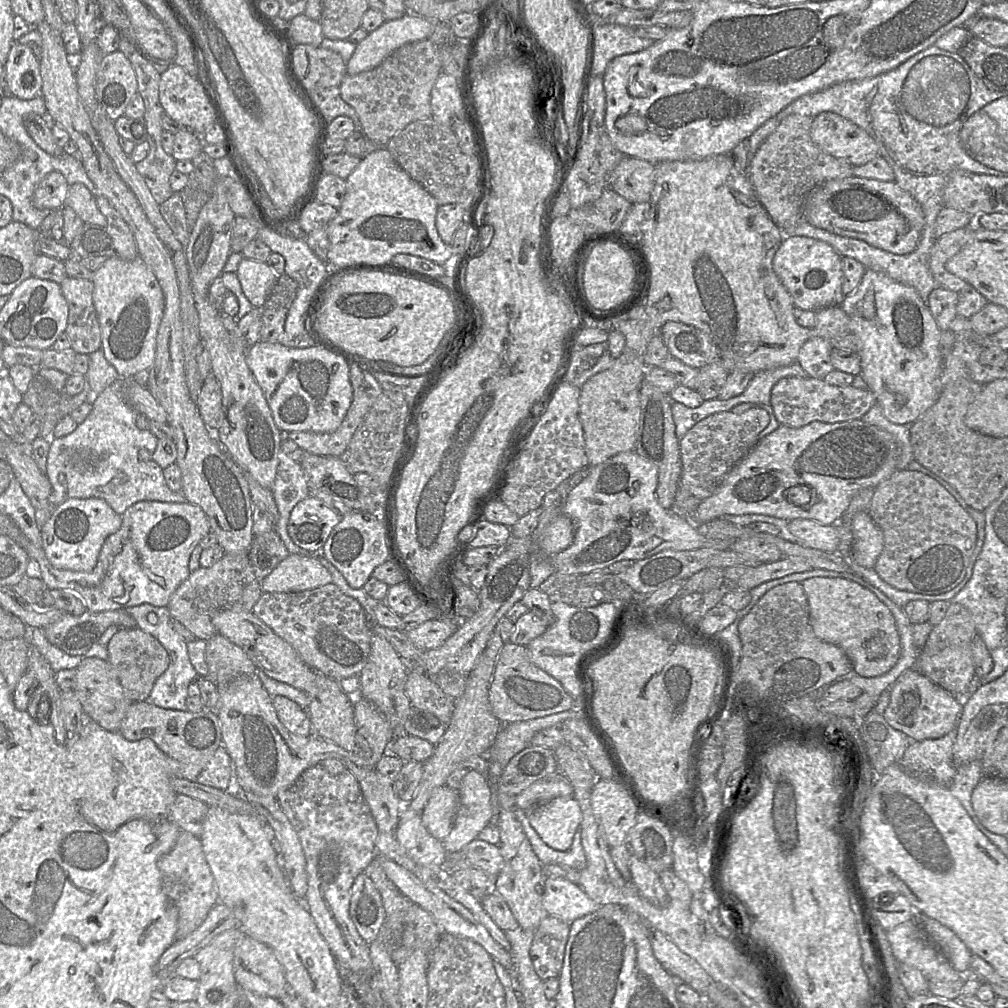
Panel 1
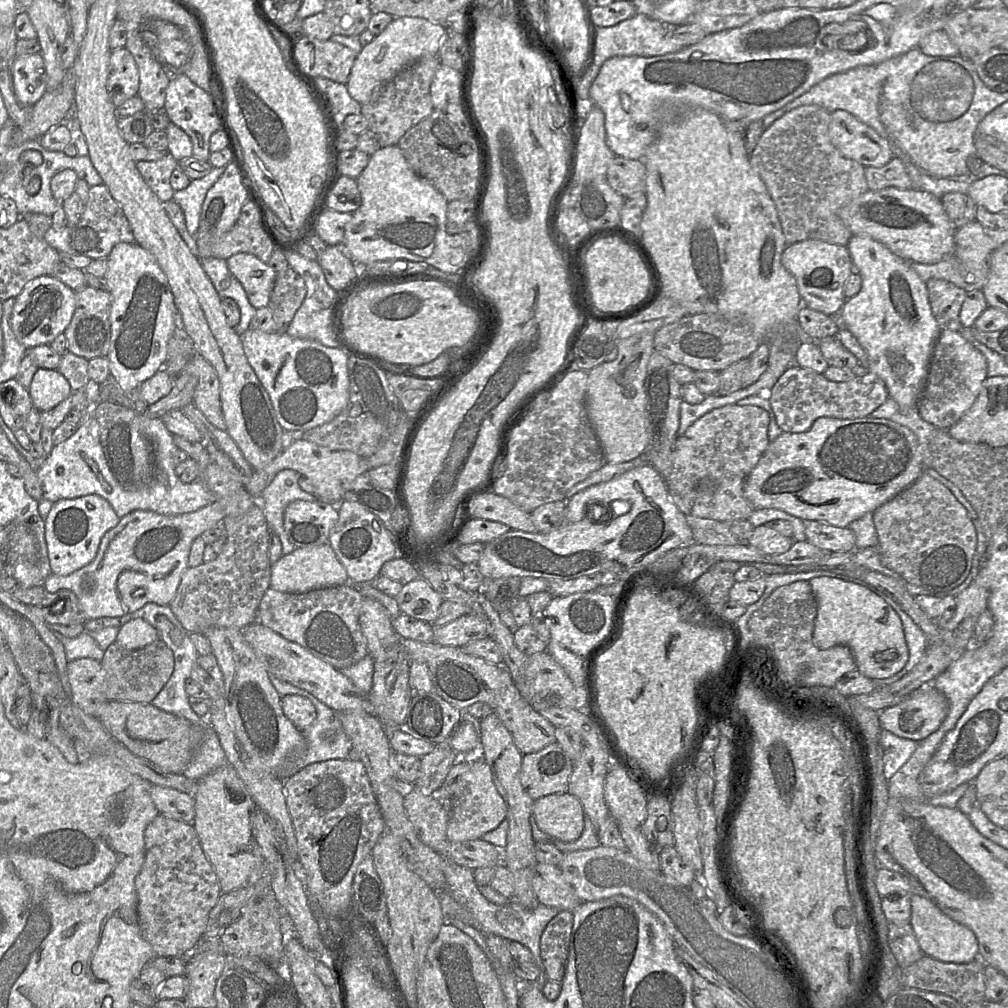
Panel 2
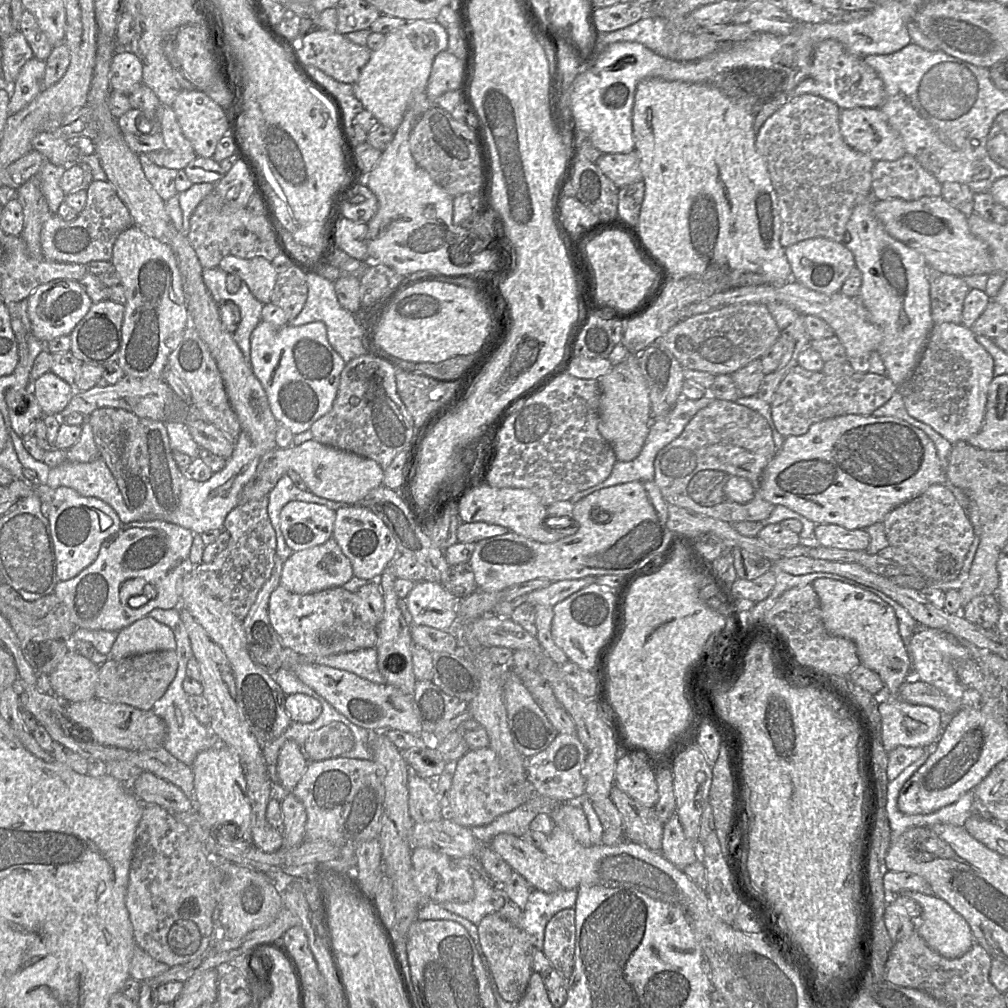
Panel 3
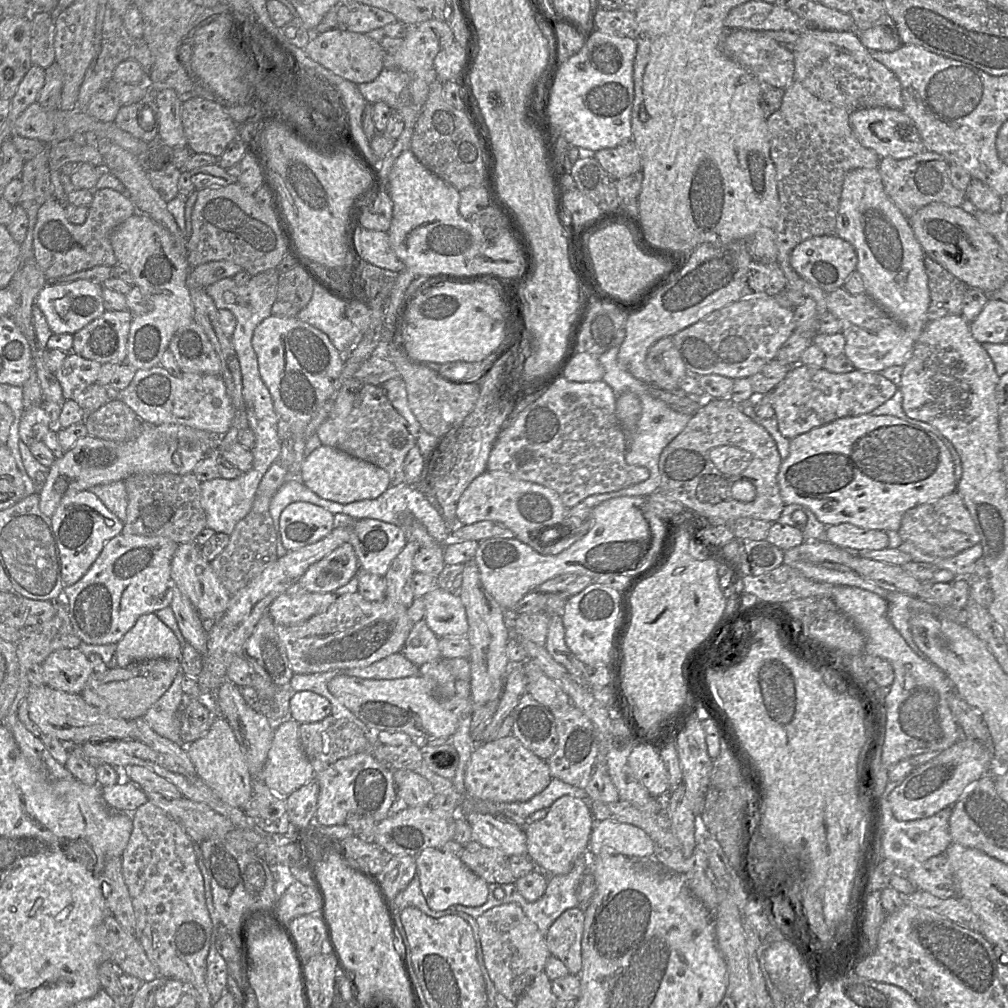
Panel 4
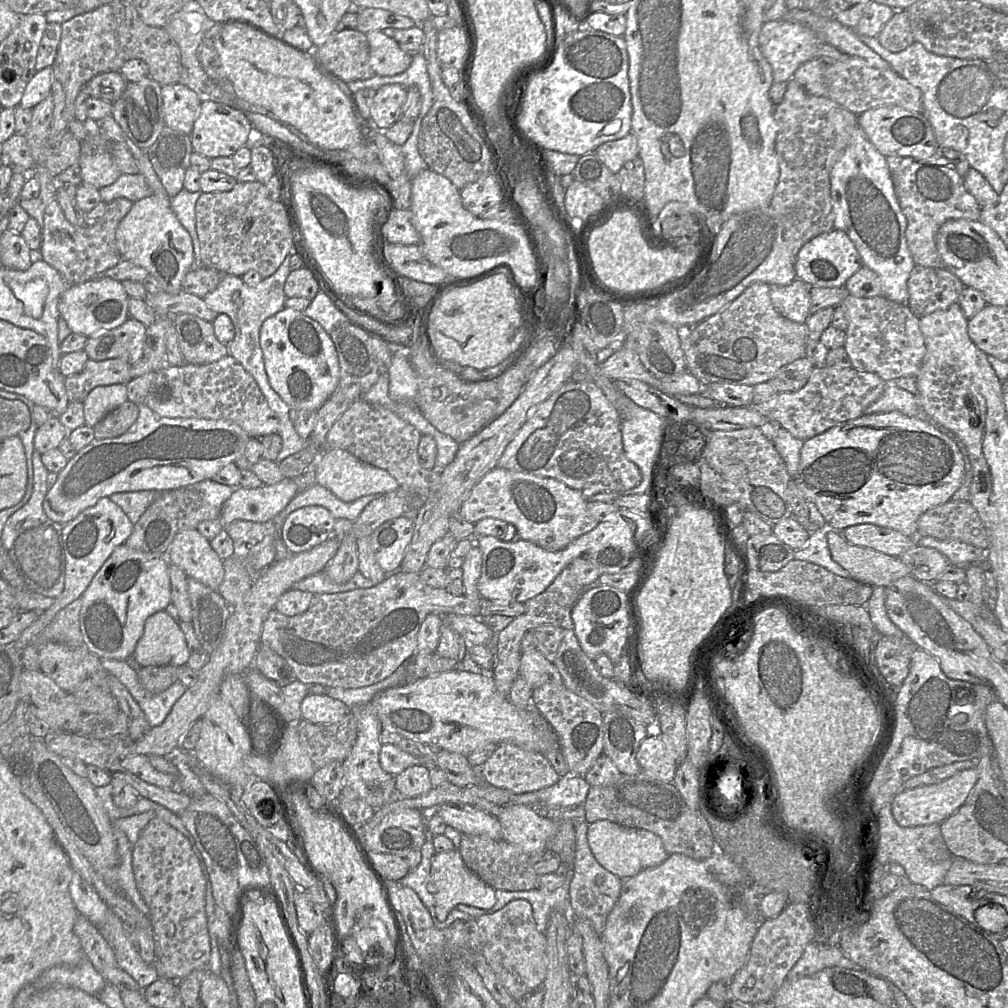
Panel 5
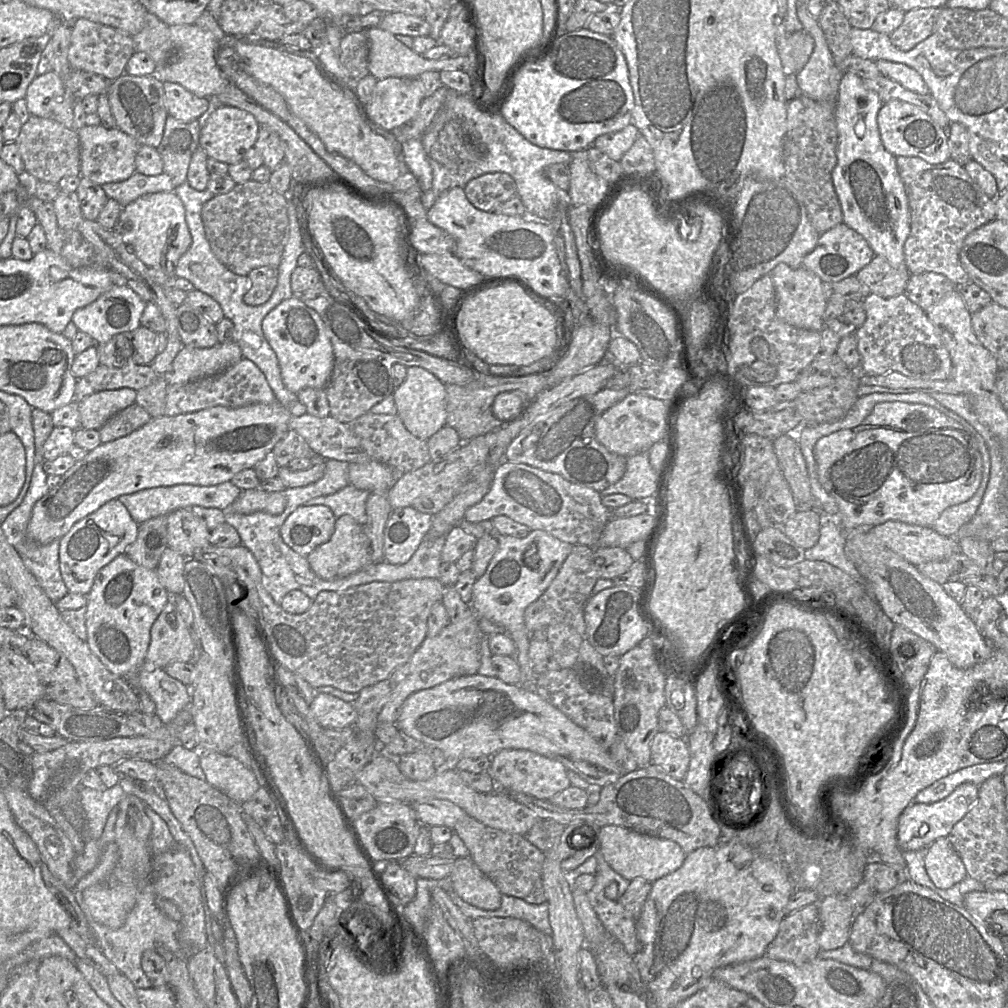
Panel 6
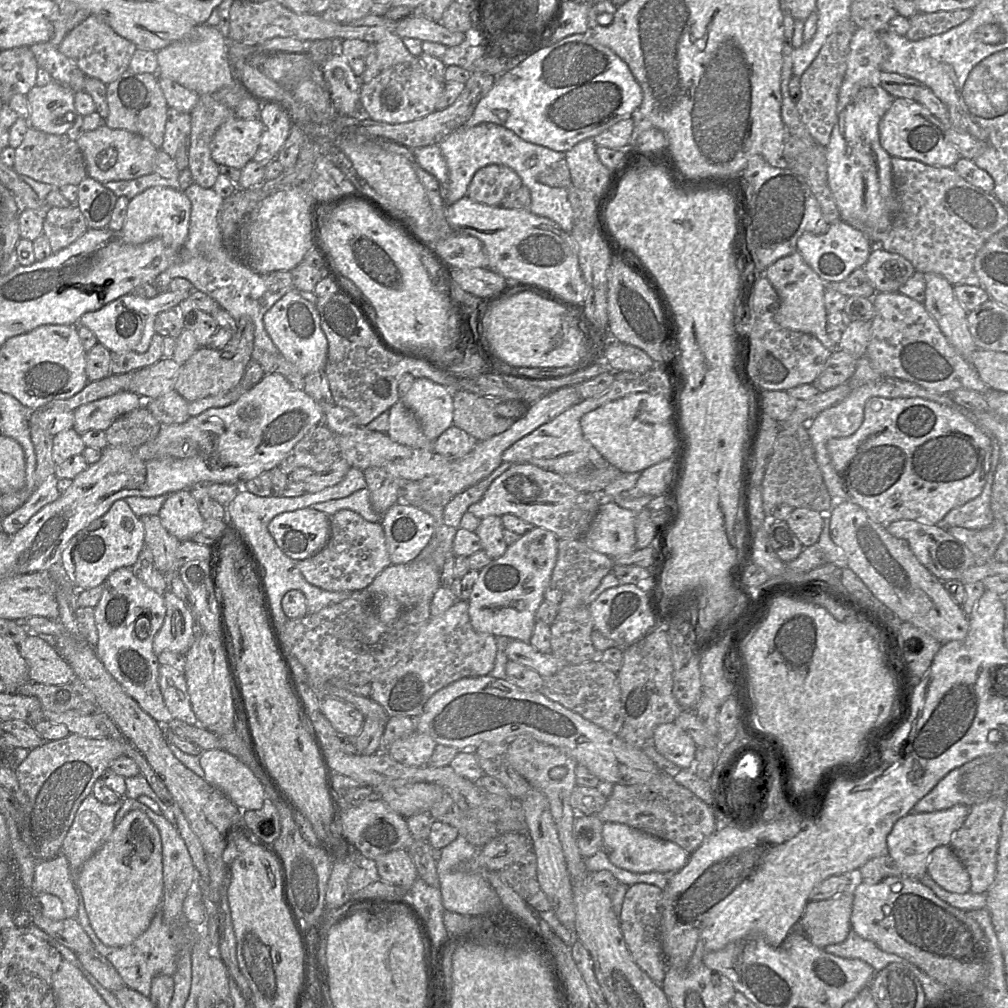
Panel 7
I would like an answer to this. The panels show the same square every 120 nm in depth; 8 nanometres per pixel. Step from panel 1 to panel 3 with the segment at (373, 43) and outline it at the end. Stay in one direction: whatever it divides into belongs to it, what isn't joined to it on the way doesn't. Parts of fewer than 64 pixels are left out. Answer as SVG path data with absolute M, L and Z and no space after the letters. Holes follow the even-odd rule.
M418 19L408 21L400 28L384 35L386 38L383 46L372 51L369 61L363 67L353 88L356 98L362 103L363 108L371 112L379 124L396 132L404 114L409 109L413 96L426 91L435 56L448 47L448 34L447 30L436 20Z

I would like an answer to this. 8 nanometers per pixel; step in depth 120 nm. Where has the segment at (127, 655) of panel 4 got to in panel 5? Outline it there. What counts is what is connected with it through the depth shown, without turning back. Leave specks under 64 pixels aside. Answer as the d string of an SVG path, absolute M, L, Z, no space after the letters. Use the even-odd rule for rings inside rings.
M163 610L146 620L143 635L130 660L137 667L183 666L189 657L190 650L179 621Z

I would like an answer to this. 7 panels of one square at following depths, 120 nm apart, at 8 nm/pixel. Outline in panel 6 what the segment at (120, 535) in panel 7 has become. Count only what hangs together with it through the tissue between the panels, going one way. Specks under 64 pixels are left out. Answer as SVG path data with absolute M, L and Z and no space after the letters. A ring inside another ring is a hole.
M112 499L98 510L84 517L60 539L60 570L64 583L70 593L88 595L93 588L99 571L117 556L126 553L127 548L137 539L139 524L132 518L119 499Z

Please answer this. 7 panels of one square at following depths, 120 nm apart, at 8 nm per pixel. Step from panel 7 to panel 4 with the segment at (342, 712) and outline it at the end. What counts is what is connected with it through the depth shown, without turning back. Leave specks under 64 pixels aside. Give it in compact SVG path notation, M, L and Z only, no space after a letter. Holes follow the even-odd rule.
M295 692L290 699L290 717L299 723L319 722L330 714L330 702L315 692Z

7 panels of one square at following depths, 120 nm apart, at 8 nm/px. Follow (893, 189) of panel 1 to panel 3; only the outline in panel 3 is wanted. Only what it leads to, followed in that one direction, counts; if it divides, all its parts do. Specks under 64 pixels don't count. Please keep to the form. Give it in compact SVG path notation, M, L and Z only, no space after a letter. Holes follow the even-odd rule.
M922 197L915 201L877 200L873 213L890 236L919 252L928 266L941 273L965 277L994 272L990 251L970 232L968 217L941 197Z

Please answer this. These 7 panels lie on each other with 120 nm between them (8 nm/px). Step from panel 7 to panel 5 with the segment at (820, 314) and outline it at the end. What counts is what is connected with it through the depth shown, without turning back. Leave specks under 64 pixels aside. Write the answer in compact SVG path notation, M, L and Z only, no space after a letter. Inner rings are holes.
M799 278L785 286L770 285L772 304L783 317L804 324L810 316L811 287Z

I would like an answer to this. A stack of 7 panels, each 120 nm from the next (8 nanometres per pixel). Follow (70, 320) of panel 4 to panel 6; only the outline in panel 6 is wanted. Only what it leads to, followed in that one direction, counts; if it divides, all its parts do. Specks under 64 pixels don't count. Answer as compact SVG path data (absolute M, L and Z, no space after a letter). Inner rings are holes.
M117 283L90 304L77 309L72 315L71 322L79 331L91 336L95 343L103 343L118 333L137 329L145 305L146 302L125 283Z

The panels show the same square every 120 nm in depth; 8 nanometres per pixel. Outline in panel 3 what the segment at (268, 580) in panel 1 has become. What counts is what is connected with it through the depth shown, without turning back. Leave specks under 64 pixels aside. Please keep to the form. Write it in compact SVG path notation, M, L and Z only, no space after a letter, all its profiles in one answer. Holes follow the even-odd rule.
M331 538L322 545L293 552L283 563L280 585L292 593L306 595L333 587L343 587L352 577L351 562Z

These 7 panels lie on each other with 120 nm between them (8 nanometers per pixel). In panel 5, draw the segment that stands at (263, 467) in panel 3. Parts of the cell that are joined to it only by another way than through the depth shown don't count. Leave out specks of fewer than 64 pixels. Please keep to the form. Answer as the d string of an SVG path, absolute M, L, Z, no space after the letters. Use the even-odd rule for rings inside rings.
M324 447L320 453L316 465L316 483L343 501L353 501L370 494L382 495L399 488L398 482L389 472L361 461L345 450Z

